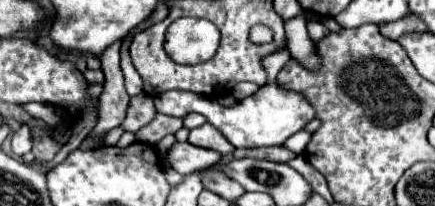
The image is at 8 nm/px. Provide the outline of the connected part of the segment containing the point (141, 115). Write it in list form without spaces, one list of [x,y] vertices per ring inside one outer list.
[[[139,93],[135,97],[131,97],[131,103],[127,107],[127,117],[123,121],[123,129],[125,131],[139,131],[141,125],[147,125],[153,117],[155,117],[155,105],[153,105],[153,97]]]

